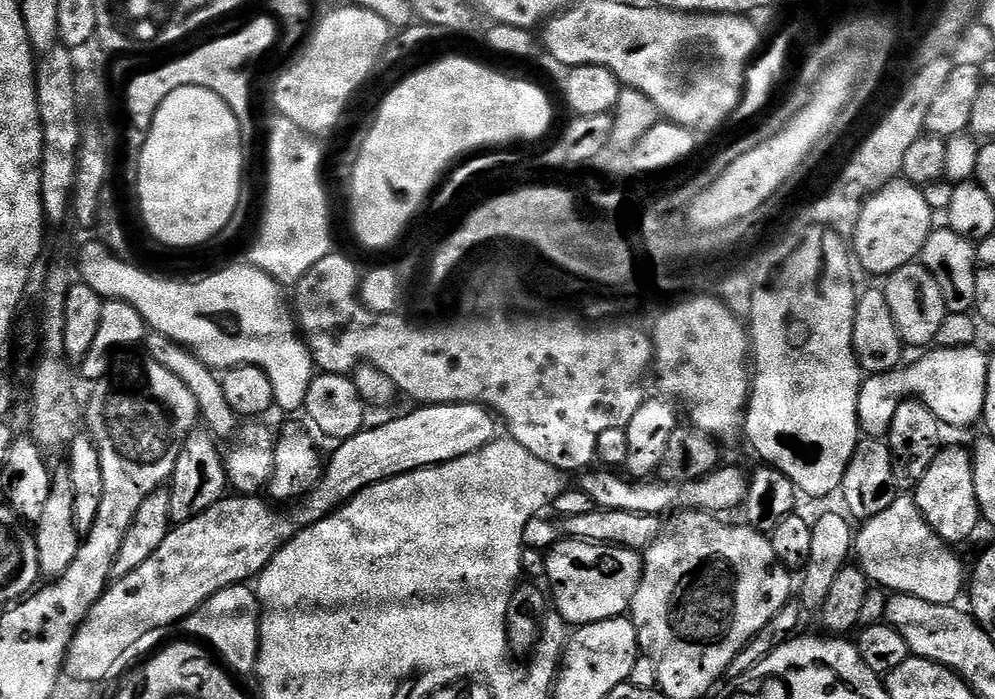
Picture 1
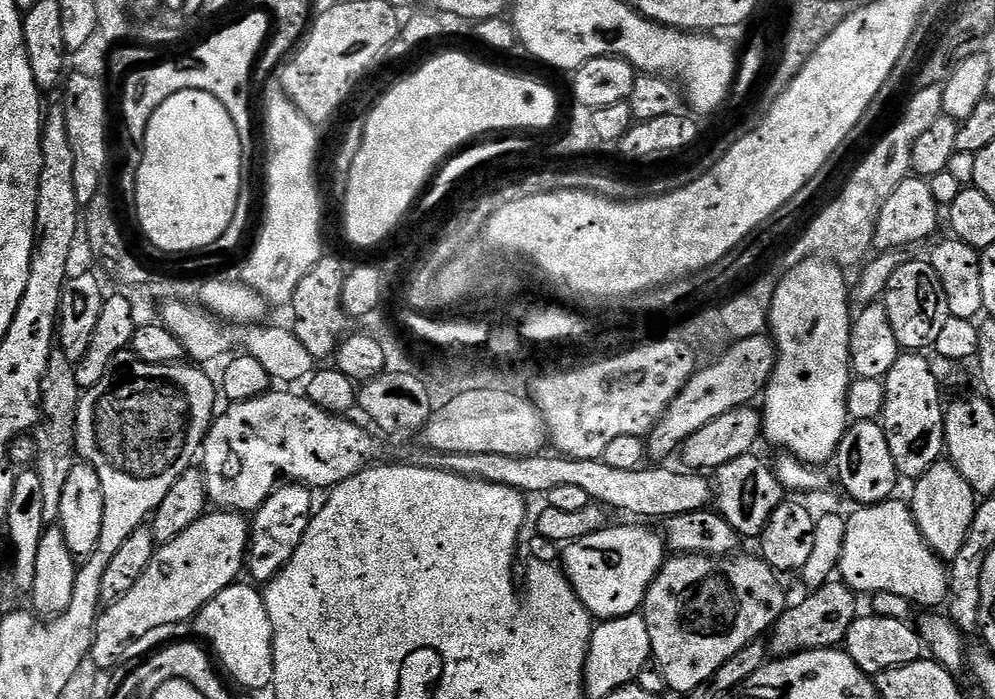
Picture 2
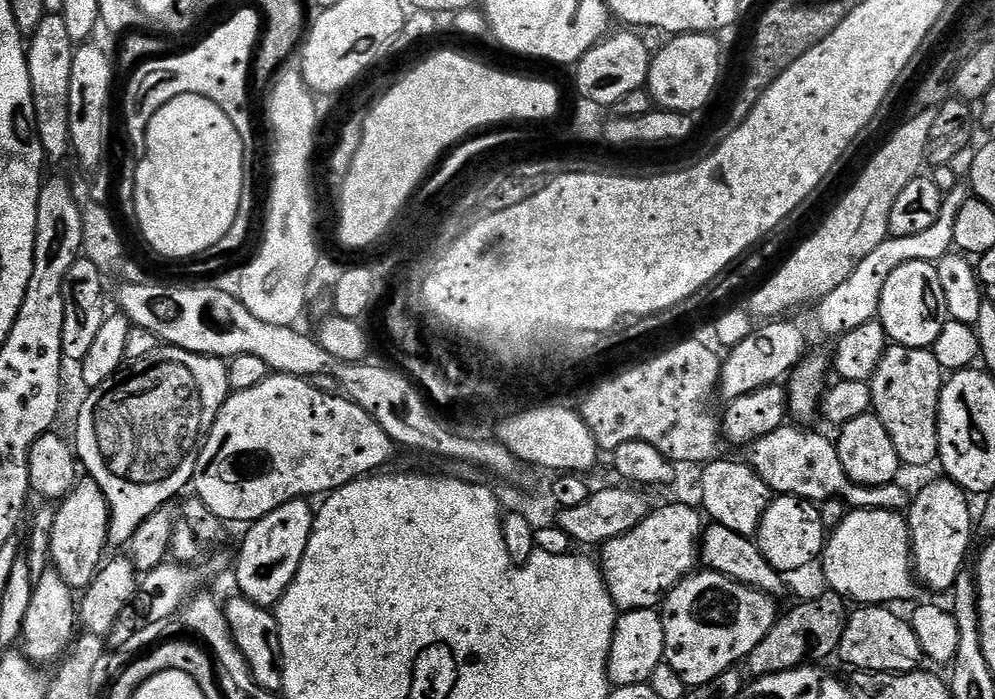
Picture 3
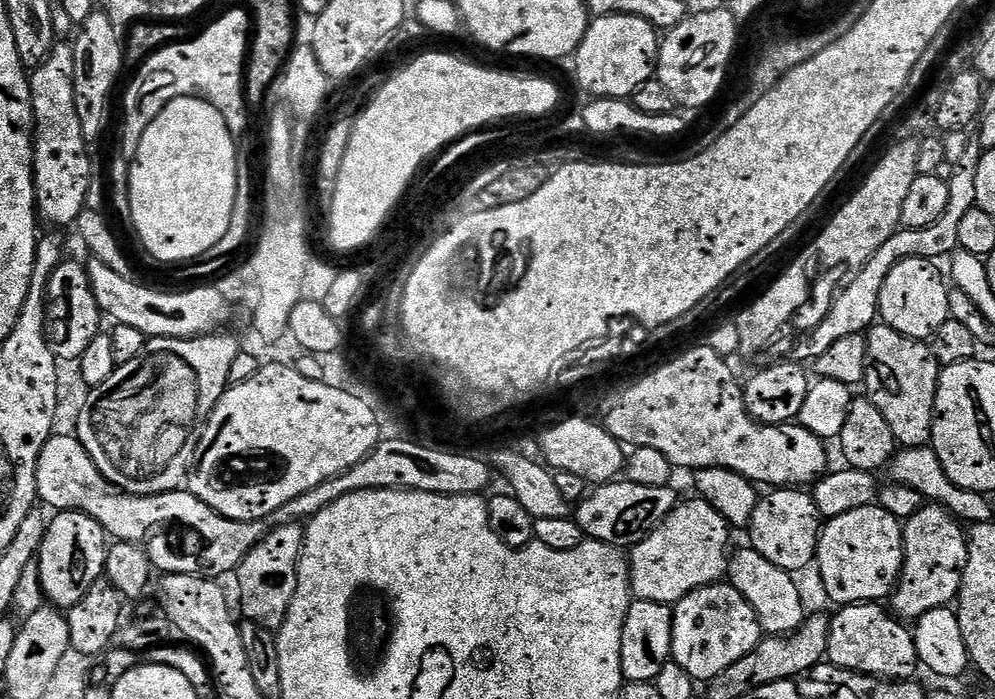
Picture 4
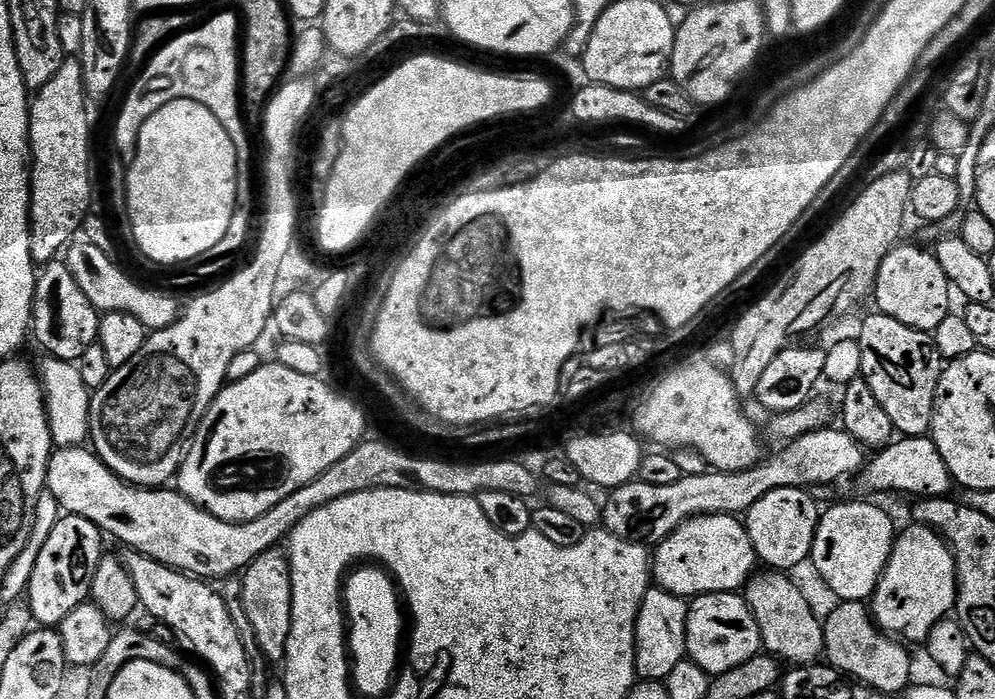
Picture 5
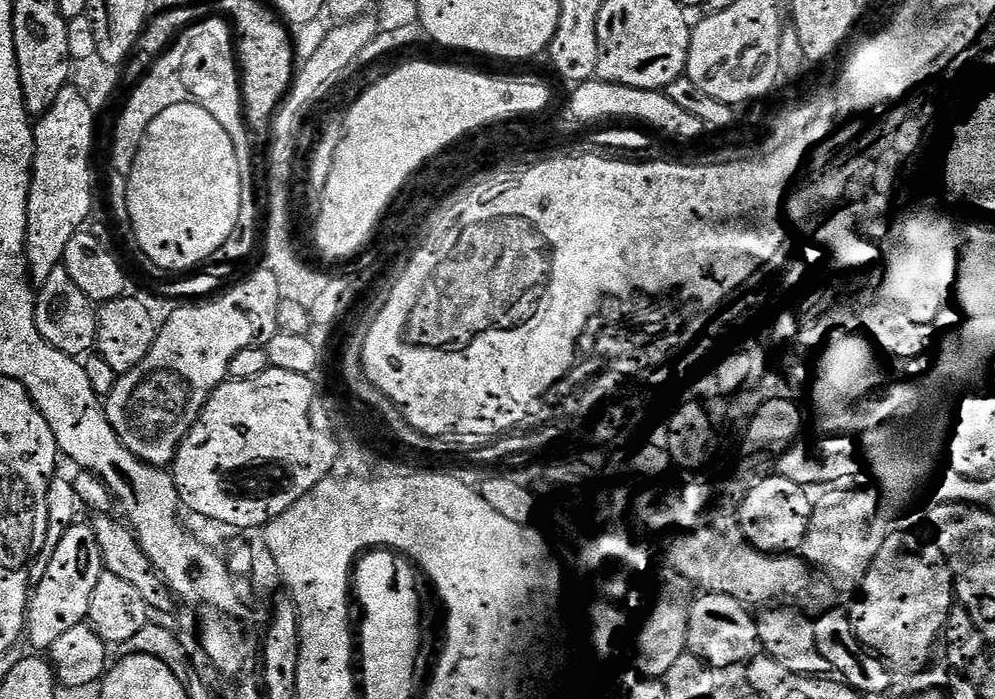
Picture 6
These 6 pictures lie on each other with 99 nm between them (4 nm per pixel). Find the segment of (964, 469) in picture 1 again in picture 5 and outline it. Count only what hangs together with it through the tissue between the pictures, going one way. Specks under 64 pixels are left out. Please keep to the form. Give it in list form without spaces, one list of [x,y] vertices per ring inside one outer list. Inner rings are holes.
[[[924,524],[909,525],[896,537],[888,565],[870,598],[870,611],[881,632],[901,642],[924,642],[934,626],[955,609],[956,559],[941,533]]]

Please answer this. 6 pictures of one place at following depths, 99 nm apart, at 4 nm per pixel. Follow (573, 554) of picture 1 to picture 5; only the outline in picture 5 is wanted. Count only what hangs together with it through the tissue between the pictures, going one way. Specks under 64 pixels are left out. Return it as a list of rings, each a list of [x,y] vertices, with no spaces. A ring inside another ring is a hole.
[[[694,516],[687,520],[674,534],[670,534],[661,544],[655,545],[651,553],[651,579],[656,580],[672,596],[697,595],[698,589],[692,585],[692,560],[700,560],[705,556],[708,560],[716,560],[724,556],[724,565],[716,572],[719,591],[736,592],[745,587],[752,567],[757,567],[758,557],[750,542],[745,521],[736,516]]]

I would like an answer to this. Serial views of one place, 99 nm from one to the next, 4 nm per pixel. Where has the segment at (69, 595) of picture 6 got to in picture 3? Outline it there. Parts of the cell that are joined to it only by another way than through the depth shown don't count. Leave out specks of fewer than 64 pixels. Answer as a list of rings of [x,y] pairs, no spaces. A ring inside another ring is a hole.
[[[84,478],[77,483],[76,487],[59,501],[56,508],[56,517],[50,542],[51,567],[60,577],[63,578],[73,590],[83,590],[96,576],[96,569],[100,567],[105,559],[104,548],[109,547],[108,543],[108,503],[102,494],[102,490],[90,478]]]

